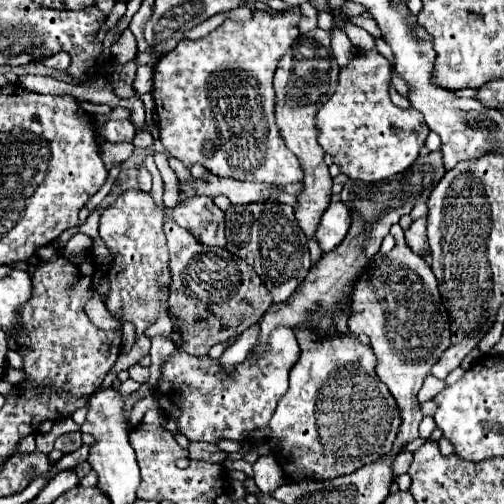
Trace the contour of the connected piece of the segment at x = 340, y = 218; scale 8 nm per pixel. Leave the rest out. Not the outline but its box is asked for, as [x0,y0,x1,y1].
[316,203,350,253]

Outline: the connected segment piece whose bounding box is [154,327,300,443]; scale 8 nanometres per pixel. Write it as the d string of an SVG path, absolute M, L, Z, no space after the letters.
M278 327L272 333L264 359L246 359L232 373L224 373L216 359L210 359L208 355L194 357L184 351L174 351L162 367L154 395L164 413L176 417L180 433L190 441L264 441L268 439L268 419L272 417L278 399L288 389L288 373L298 357L300 347L294 331L288 327Z

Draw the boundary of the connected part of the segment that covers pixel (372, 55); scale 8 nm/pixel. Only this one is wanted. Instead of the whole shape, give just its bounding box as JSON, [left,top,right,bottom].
[316,49,428,183]

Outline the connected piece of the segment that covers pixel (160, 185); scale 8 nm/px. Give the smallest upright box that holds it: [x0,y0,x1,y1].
[144,153,164,206]

